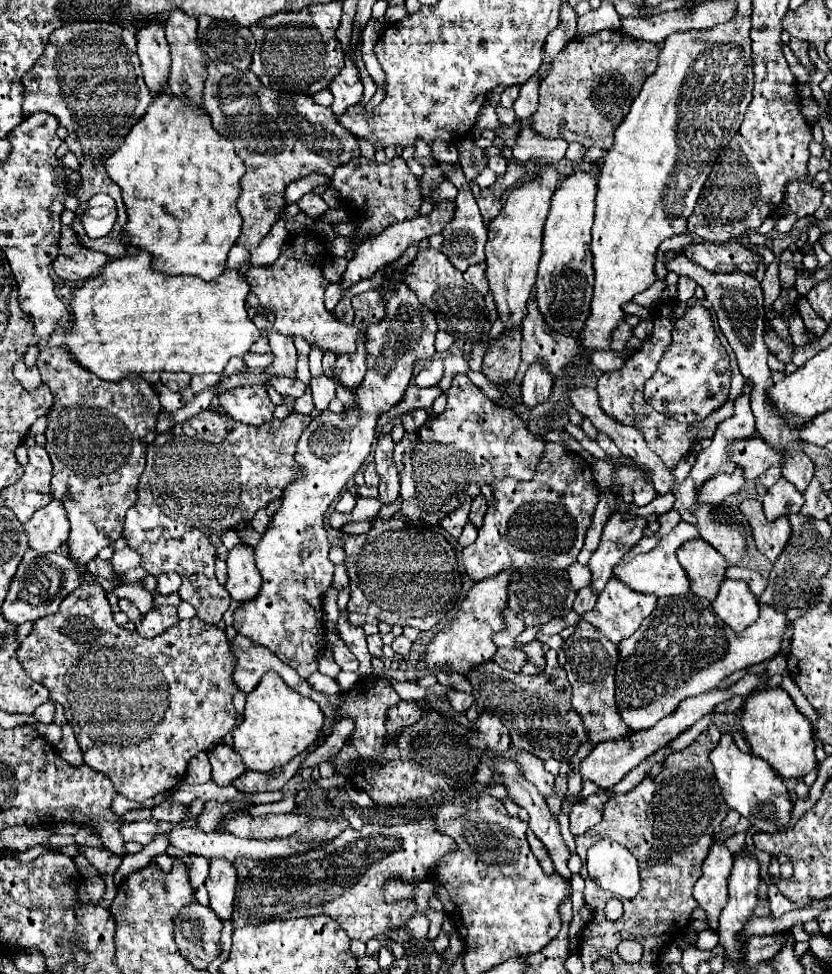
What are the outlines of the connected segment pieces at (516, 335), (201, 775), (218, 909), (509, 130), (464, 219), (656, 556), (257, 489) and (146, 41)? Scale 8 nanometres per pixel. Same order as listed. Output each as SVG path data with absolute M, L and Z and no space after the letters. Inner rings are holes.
M513 327L503 331L501 337L487 349L481 371L489 381L505 387L505 383L509 383L515 377L517 367L521 363L519 343L521 343L521 329Z
M201 753L189 761L189 767L185 773L185 783L201 785L207 781L211 781L211 765L207 761L207 753Z
M211 859L205 887L209 891L211 909L217 913L219 919L231 919L235 885L237 885L237 871L233 863L227 859Z
M517 123L511 125L511 127L503 127L503 129L499 129L495 135L501 137L501 139L505 141L507 147L513 147L513 145L517 143Z
M453 167L453 175L449 175L449 181L459 189L457 197L455 197L455 217L445 225L443 229L443 245L441 245L441 253L445 253L449 257L449 261L459 269L459 271L467 271L467 267L471 265L477 265L477 263L483 263L485 261L485 243L487 243L487 229L483 225L483 219L481 219L481 213L479 213L479 207L475 203L475 197L471 193L471 187L469 187L469 181L465 179L463 171L455 169Z
M679 521L679 525L676 525L669 535L661 537L661 541L649 553L637 555L631 561L615 565L613 567L613 577L617 581L625 583L627 587L631 587L637 593L655 595L655 597L673 597L673 595L677 597L677 595L685 595L689 591L689 579L687 579L681 563L677 561L675 551L686 541L699 536L700 534L695 525L691 525L687 521Z
M207 409L183 423L177 423L171 431L159 433L157 439L147 447L147 467L139 481L137 503L125 515L123 539L127 541L127 547L141 555L139 565L147 571L147 575L159 577L169 571L181 575L183 583L177 593L181 601L187 601L195 607L197 617L203 623L217 625L231 605L229 593L217 583L215 577L217 553L215 545L209 541L209 535L221 535L227 529L245 525L259 509L265 509L271 501L281 499L285 487L293 483L301 471L295 461L295 447L309 423L311 415L291 413L287 419L273 419L261 427L253 427Z
M147 23L137 31L137 41L137 55L141 59L143 77L151 95L155 97L165 89L171 69L165 27L161 23Z

